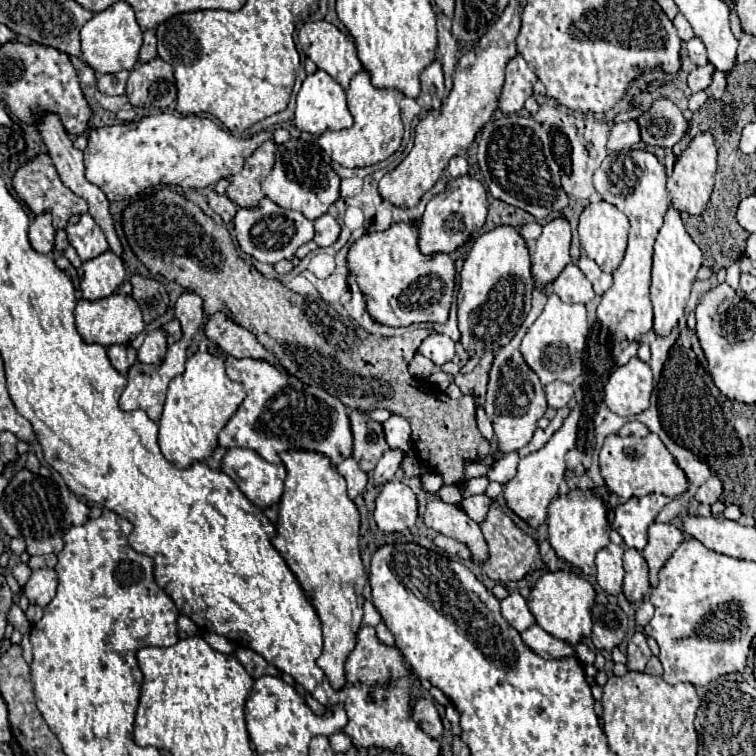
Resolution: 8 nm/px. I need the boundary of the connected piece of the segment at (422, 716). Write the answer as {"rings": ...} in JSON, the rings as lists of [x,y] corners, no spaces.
{"rings":[[[417,699],[413,709],[411,709],[411,719],[433,739],[439,739],[443,733],[443,725],[441,725],[441,717],[435,709],[435,705],[427,699]]]}

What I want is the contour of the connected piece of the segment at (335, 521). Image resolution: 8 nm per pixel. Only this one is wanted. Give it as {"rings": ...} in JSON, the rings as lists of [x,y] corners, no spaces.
{"rings":[[[287,451],[281,453],[283,465],[287,469],[285,491],[279,503],[277,535],[273,537],[273,547],[281,553],[287,567],[297,577],[301,589],[317,611],[323,629],[323,653],[317,665],[327,675],[333,689],[343,689],[345,685],[345,661],[355,649],[357,631],[363,617],[363,587],[367,583],[367,573],[359,555],[359,511],[355,503],[347,497],[347,485],[343,477],[331,467],[331,461],[319,453],[311,451]]]}

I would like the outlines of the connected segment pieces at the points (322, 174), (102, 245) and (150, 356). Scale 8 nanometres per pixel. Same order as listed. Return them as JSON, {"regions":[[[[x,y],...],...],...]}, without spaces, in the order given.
{"regions":[[[[291,139],[279,145],[275,155],[273,171],[261,181],[261,189],[265,195],[283,209],[293,209],[303,213],[307,219],[317,219],[327,213],[329,205],[339,199],[339,177],[325,163],[323,155],[311,141]]],[[[83,213],[77,225],[69,225],[67,235],[69,235],[69,243],[75,247],[81,261],[89,261],[109,249],[103,231],[99,229],[99,225],[93,221],[89,213]]],[[[161,329],[147,333],[141,349],[139,349],[139,361],[141,363],[149,363],[149,365],[157,365],[163,361],[167,353],[167,341],[165,341],[165,333]]]]}

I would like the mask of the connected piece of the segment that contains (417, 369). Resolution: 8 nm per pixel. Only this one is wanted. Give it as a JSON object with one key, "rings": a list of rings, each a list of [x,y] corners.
{"rings":[[[415,353],[413,361],[409,363],[409,372],[413,373],[415,377],[425,377],[425,379],[429,379],[433,371],[435,371],[433,361],[427,359],[427,357],[423,357],[421,353]]]}

